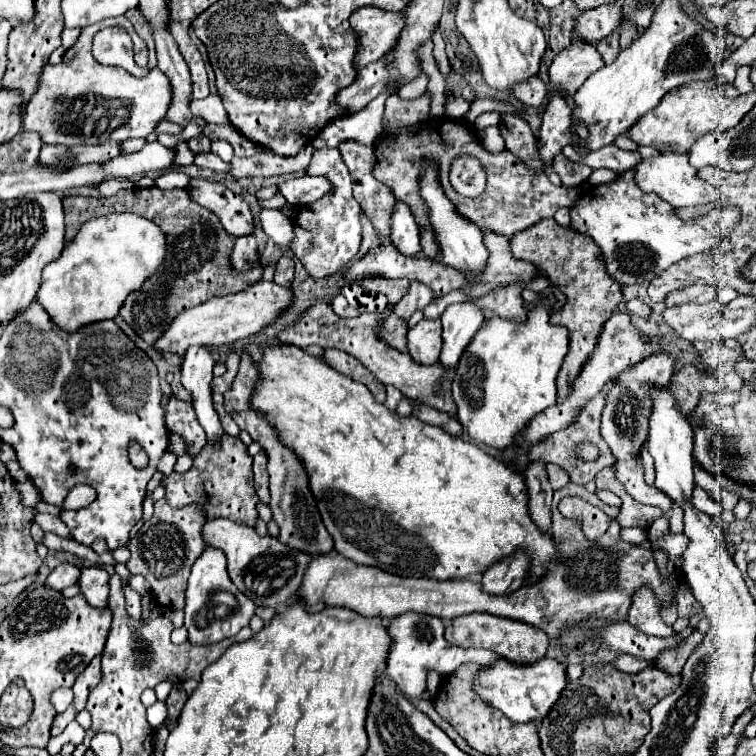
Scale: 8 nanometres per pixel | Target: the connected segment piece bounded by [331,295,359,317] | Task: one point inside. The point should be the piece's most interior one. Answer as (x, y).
(340, 306)

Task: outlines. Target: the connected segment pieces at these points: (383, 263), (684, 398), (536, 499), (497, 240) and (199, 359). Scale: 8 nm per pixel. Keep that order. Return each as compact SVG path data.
M381 245L379 249L371 251L369 255L365 255L361 261L355 261L349 271L347 271L347 279L363 279L363 277L373 277L373 275L381 275L381 277L405 277L405 279L417 279L425 285L429 285L435 293L435 297L445 295L449 291L461 289L461 285L465 285L465 277L461 271L457 271L455 267L449 267L441 261L429 261L429 259L415 259L415 257L403 257L401 253L397 253L397 249L393 245Z
M685 365L681 367L671 383L669 383L669 393L677 399L679 409L683 415L687 415L689 411L695 409L695 405L699 403L699 397L705 392L719 392L720 387L715 378L697 371L693 365Z
M529 463L529 467L525 469L525 481L527 481L527 489L529 489L529 513L541 529L549 531L553 489L547 481L545 465L543 463Z
M483 231L483 243L489 251L489 259L477 281L487 285L487 289L499 287L511 281L529 281L539 273L535 265L513 257L509 247L509 237Z
M193 345L187 349L185 363L181 367L181 385L193 397L193 409L197 413L199 425L205 429L209 445L217 445L225 433L217 417L217 411L213 409L213 365L215 361L213 357L209 357L209 351L201 345Z

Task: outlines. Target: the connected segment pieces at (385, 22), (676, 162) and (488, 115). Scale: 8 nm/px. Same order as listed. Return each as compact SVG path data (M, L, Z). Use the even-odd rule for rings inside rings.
M372 6L359 7L357 13L353 11L353 15L349 17L349 23L357 35L357 41L359 41L357 51L355 51L355 69L357 71L365 69L371 61L381 59L393 47L393 41L397 41L397 33L403 29L405 24L403 11L390 12Z
M659 151L655 157L641 159L633 169L635 183L645 193L655 193L663 201L667 201L671 207L697 207L697 205L717 204L719 192L709 185L705 179L697 177L697 169L689 163L689 153L677 153L677 151Z
M485 112L479 115L475 120L475 128L483 130L489 126L497 125L500 122L501 115L497 112Z

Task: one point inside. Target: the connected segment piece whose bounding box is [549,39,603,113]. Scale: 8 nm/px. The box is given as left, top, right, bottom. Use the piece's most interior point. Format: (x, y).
(571, 67)

